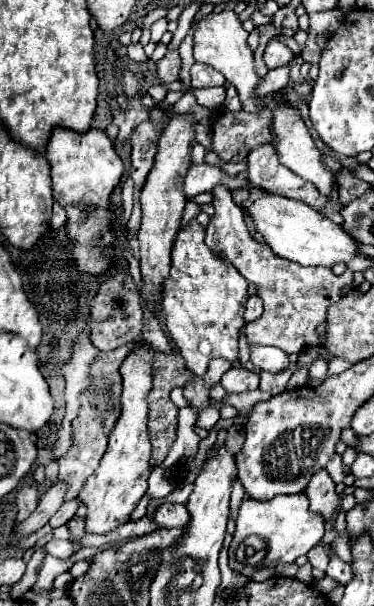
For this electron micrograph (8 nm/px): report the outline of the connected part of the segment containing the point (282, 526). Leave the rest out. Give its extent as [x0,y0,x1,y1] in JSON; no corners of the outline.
[229,493,327,577]

